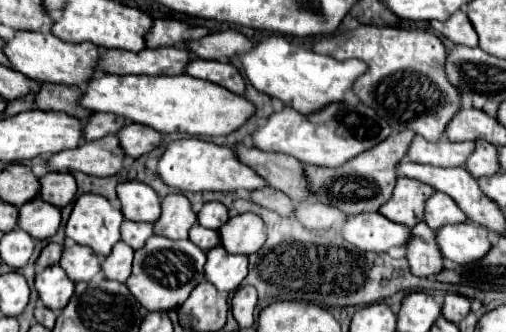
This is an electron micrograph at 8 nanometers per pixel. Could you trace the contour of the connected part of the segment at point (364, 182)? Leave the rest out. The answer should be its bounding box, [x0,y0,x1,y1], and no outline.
[305,131,413,215]

